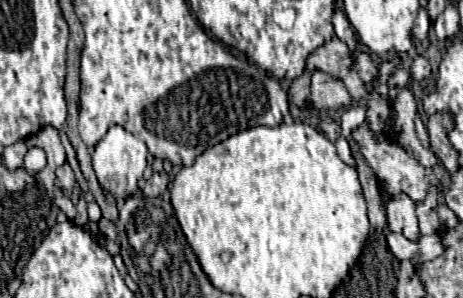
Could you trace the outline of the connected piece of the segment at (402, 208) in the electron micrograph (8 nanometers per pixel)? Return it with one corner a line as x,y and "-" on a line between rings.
398,192
386,198
386,214
388,214
388,228
392,232
400,232
410,240
420,236
418,232
418,218
414,214
414,202
408,194

